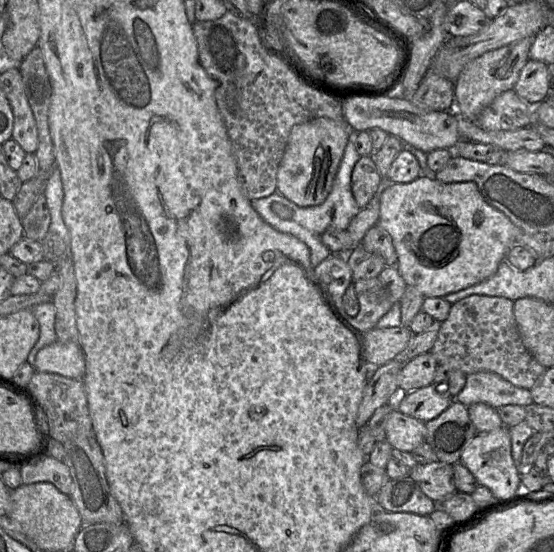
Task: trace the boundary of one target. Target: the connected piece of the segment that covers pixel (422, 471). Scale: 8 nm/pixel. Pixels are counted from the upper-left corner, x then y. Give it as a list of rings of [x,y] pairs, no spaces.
[[[439,461],[418,464],[410,470],[408,476],[437,504],[457,492],[453,483],[453,465]]]

